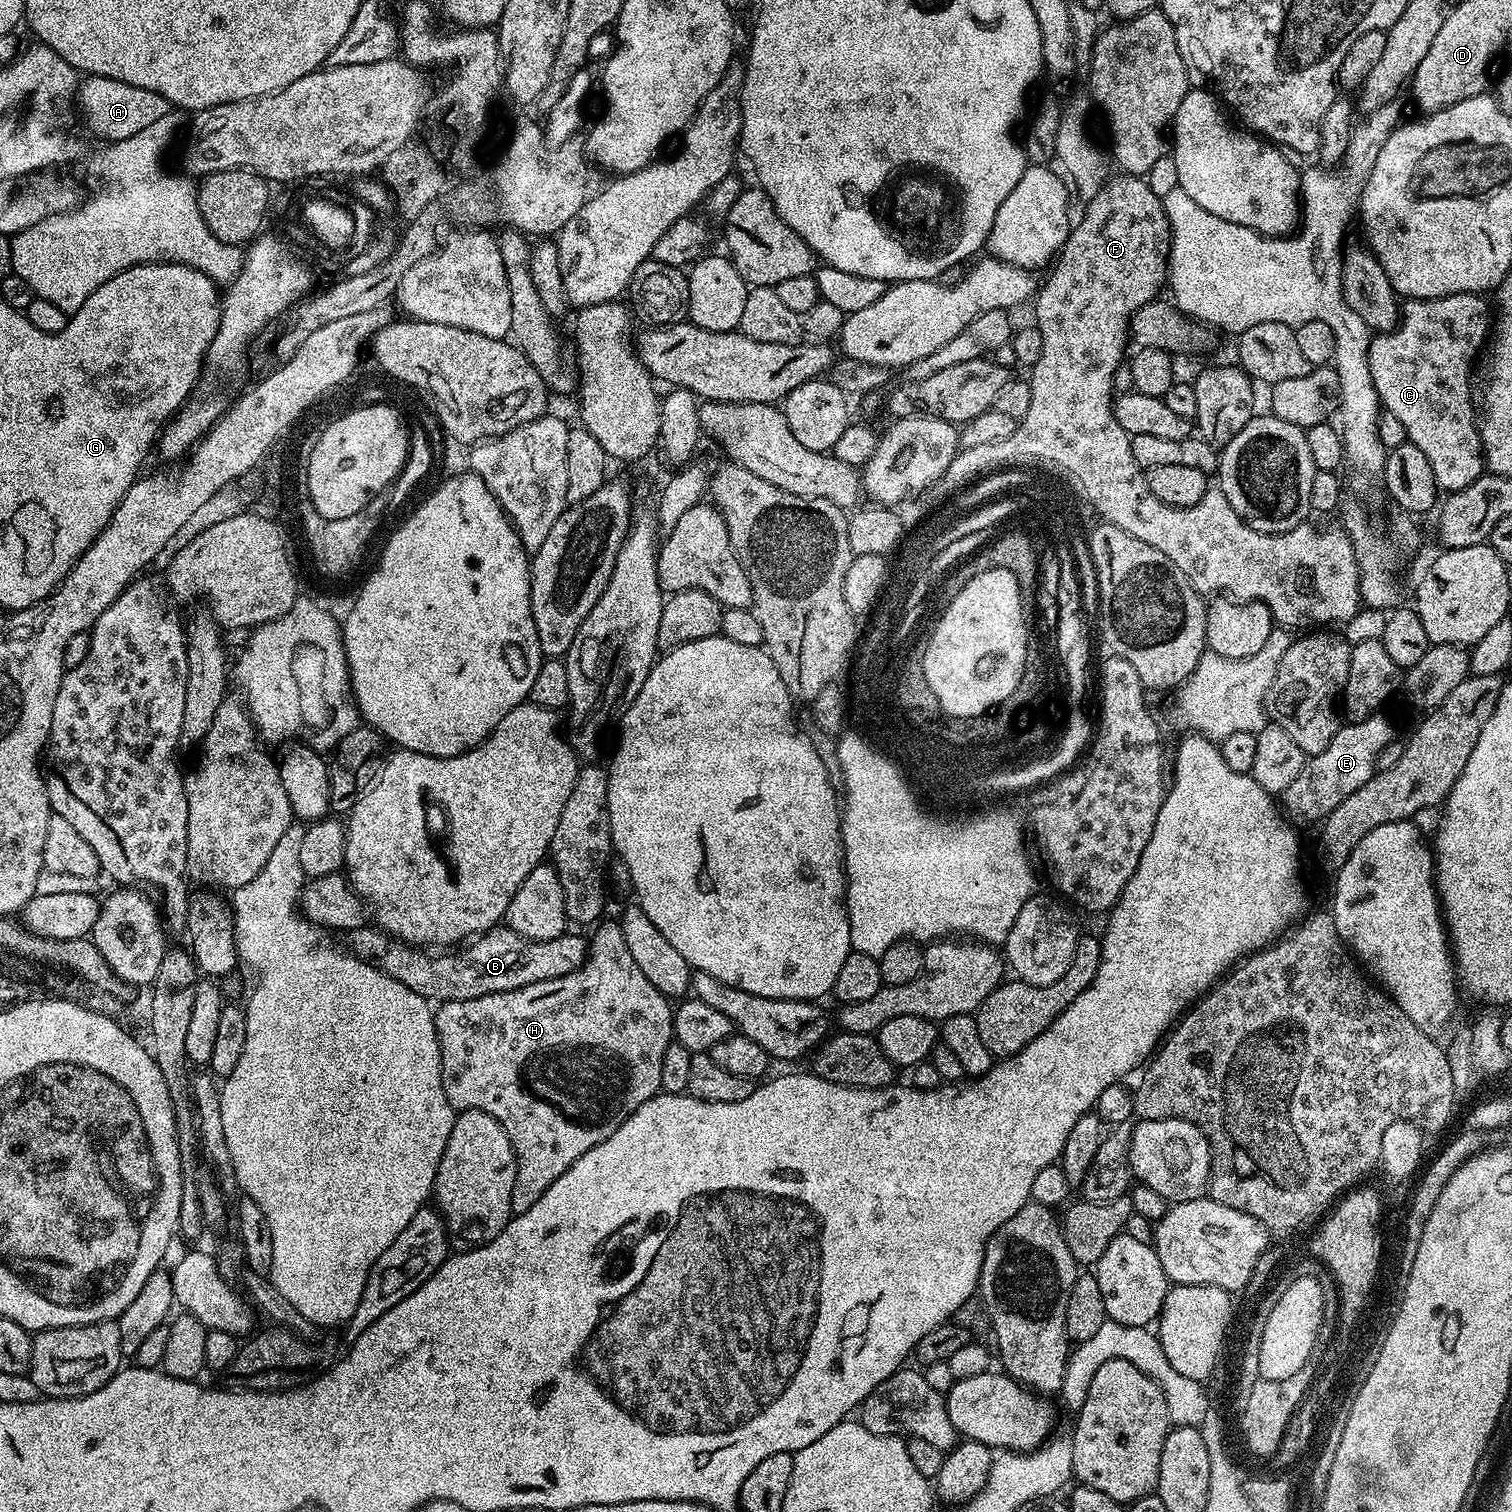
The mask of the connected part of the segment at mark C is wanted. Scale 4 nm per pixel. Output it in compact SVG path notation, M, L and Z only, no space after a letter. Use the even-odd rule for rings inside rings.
M1474 292L1429 300L1405 299L1396 327L1391 332L1373 335L1368 341L1370 378L1374 378L1374 390L1383 411L1394 414L1402 422L1407 443L1418 446L1430 458L1436 487L1445 493L1470 486L1486 472L1474 415L1474 396L1468 393L1472 388L1472 363L1490 336L1490 304L1484 300L1487 299L1483 295Z

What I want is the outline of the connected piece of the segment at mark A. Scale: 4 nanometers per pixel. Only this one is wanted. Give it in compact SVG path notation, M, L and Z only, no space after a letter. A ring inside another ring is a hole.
M85 75L79 81L74 97L75 107L84 115L84 124L104 142L115 142L134 138L146 126L158 122L158 118L166 118L170 105L162 94L154 94L154 90L142 90L142 86L130 86L130 82L118 82L105 76Z

